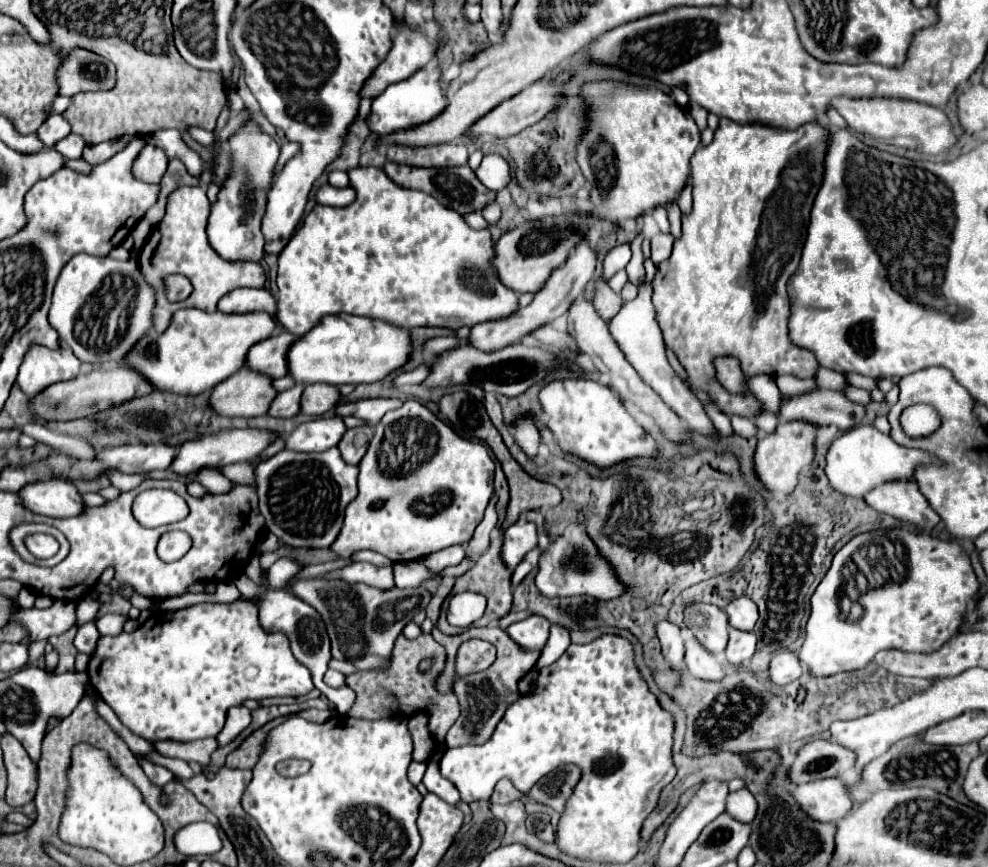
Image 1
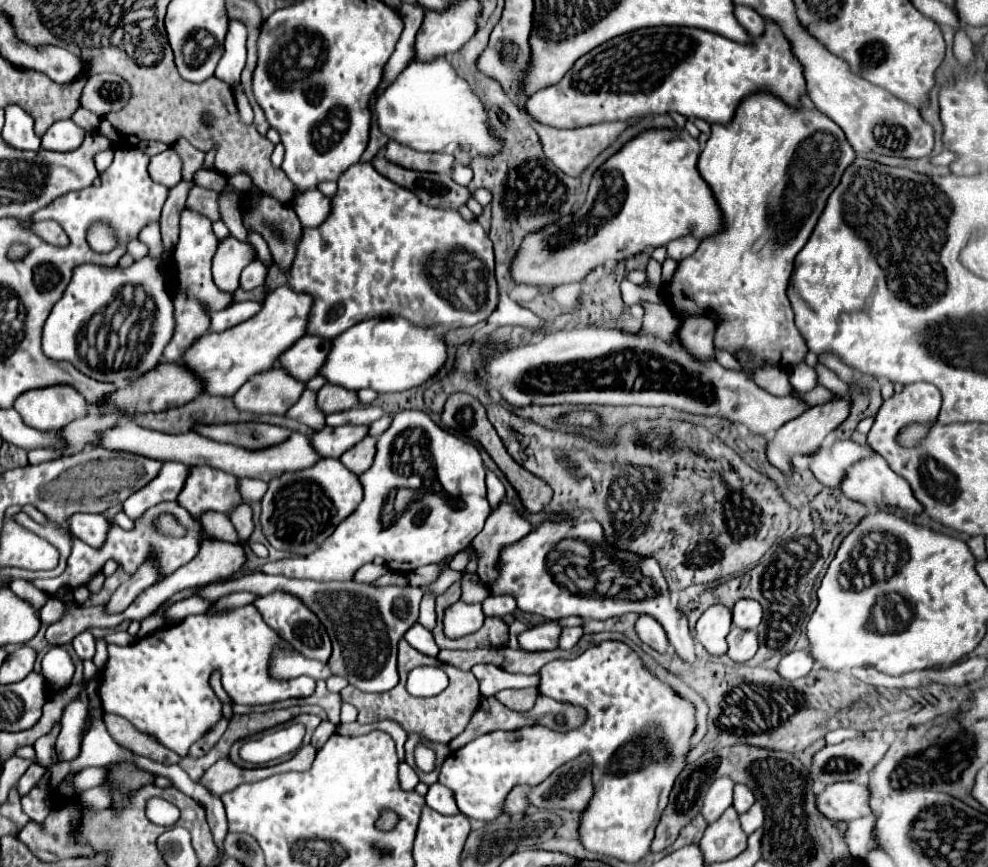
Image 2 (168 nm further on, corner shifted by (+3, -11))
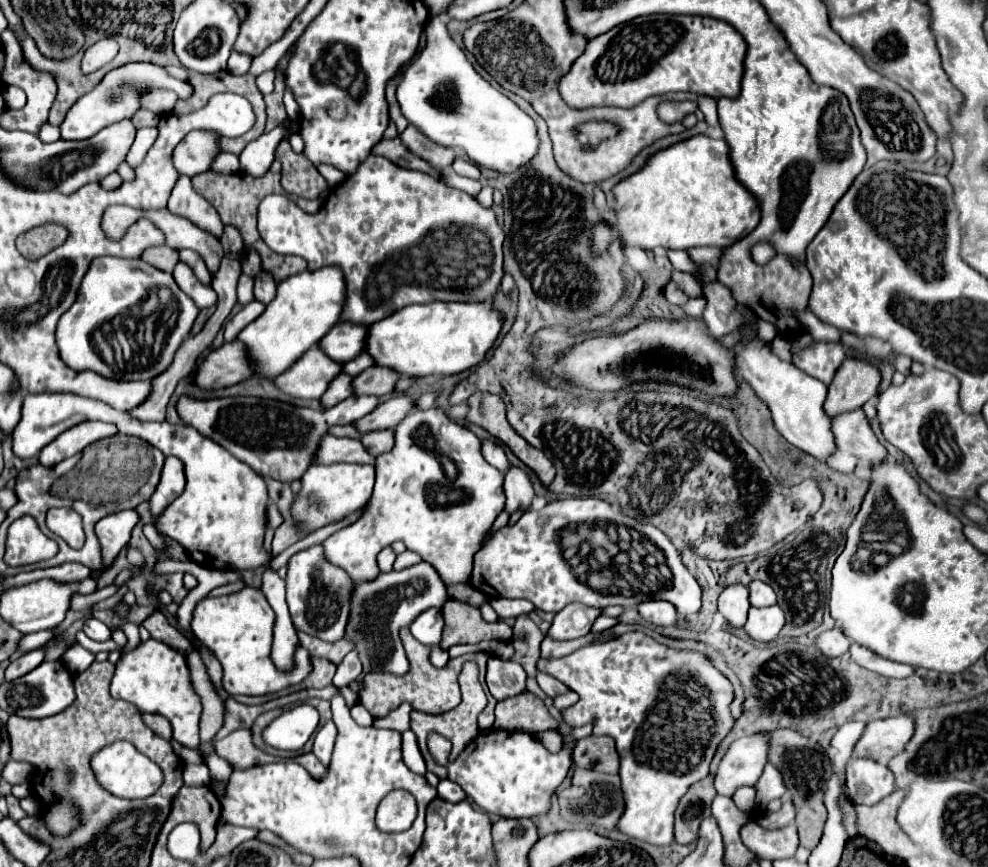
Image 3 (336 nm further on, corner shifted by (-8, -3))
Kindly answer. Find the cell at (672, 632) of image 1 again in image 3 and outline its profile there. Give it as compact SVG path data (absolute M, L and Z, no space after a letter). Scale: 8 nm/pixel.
M644 601L638 605L638 613L642 619L654 625L674 625L676 623L676 609L668 601Z

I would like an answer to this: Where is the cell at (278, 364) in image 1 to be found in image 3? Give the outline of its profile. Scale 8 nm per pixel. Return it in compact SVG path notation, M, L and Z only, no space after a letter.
M344 321L344 323L336 325L320 341L320 347L334 361L346 363L366 351L366 337L368 337L368 325L356 325L356 323Z

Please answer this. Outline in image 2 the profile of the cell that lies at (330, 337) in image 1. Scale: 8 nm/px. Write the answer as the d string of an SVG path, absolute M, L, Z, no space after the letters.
M401 317L361 321L331 341L325 363L317 375L343 389L373 389L377 393L405 391L425 383L445 363L447 347L435 329L417 327Z

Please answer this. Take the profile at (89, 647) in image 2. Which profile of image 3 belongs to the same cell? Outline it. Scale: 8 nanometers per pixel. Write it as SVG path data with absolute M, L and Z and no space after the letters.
M88 617L86 621L84 621L84 633L90 637L90 639L94 639L94 641L106 641L106 639L110 639L110 629L102 623L102 621L98 621L98 619L94 619L94 617Z

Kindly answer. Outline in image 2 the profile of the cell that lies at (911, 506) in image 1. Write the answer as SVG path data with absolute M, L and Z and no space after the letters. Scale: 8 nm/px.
M875 455L871 459L865 459L865 461L859 461L857 465L853 465L853 469L849 469L849 473L845 475L841 491L849 499L863 503L867 507L897 507L897 509L907 511L913 517L923 513L923 505L913 497L909 483L903 477L899 477L897 473L893 473L881 455Z

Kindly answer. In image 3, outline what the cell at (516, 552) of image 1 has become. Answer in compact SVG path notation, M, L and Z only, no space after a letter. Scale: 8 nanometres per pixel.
M512 465L504 475L504 493L508 513L514 513L516 509L528 509L534 497L530 477L520 467Z

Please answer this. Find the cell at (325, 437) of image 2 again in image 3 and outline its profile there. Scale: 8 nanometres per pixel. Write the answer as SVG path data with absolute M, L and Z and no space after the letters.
M396 395L382 405L378 405L374 411L370 411L366 417L354 423L354 427L360 433L378 431L378 429L394 429L410 411L414 409L414 397L410 395Z

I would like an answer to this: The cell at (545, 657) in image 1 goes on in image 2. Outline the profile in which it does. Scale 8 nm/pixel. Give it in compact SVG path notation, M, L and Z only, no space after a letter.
M565 627L559 637L559 649L571 649L581 635L583 635L581 627Z

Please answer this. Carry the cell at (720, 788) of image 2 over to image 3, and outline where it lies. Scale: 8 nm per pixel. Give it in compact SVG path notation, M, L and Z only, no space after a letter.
M756 733L750 737L736 739L730 745L714 777L714 789L718 791L718 795L732 797L738 787L756 785L764 771L764 765L768 763L768 751L768 733Z

